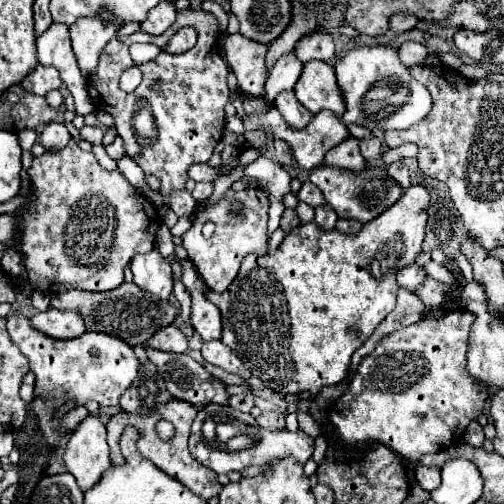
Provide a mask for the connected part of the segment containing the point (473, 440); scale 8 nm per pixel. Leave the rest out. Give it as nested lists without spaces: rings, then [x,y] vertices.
[[[473,420],[473,422],[467,426],[467,430],[465,430],[465,442],[471,444],[471,446],[481,446],[483,440],[485,440],[483,428],[481,428],[481,424],[479,424],[477,420]]]

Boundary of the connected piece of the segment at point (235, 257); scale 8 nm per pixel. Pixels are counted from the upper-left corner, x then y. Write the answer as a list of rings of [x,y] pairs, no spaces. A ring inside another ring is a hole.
[[[261,188],[243,190],[243,192],[229,190],[219,204],[209,206],[193,220],[193,226],[183,236],[183,246],[193,258],[195,268],[203,276],[205,284],[213,292],[225,292],[231,280],[235,280],[235,276],[239,274],[241,262],[247,254],[251,252],[257,256],[267,254],[267,212],[269,212],[269,198]],[[233,202],[241,202],[239,212],[233,212],[231,208]],[[205,220],[211,220],[215,224],[215,232],[211,238],[203,238],[201,234],[201,226]]]

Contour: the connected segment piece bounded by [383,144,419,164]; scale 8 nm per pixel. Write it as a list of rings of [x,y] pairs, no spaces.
[[[403,144],[403,146],[399,146],[395,150],[389,150],[387,154],[383,154],[383,162],[385,164],[391,164],[391,162],[401,160],[401,158],[415,158],[417,156],[417,150],[419,148],[415,144]]]

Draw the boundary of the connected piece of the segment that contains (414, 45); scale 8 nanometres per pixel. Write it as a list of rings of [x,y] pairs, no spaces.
[[[403,42],[397,52],[399,52],[401,62],[403,62],[407,68],[417,66],[417,64],[423,64],[425,56],[429,54],[427,48],[425,48],[423,44],[419,44],[419,42]]]

